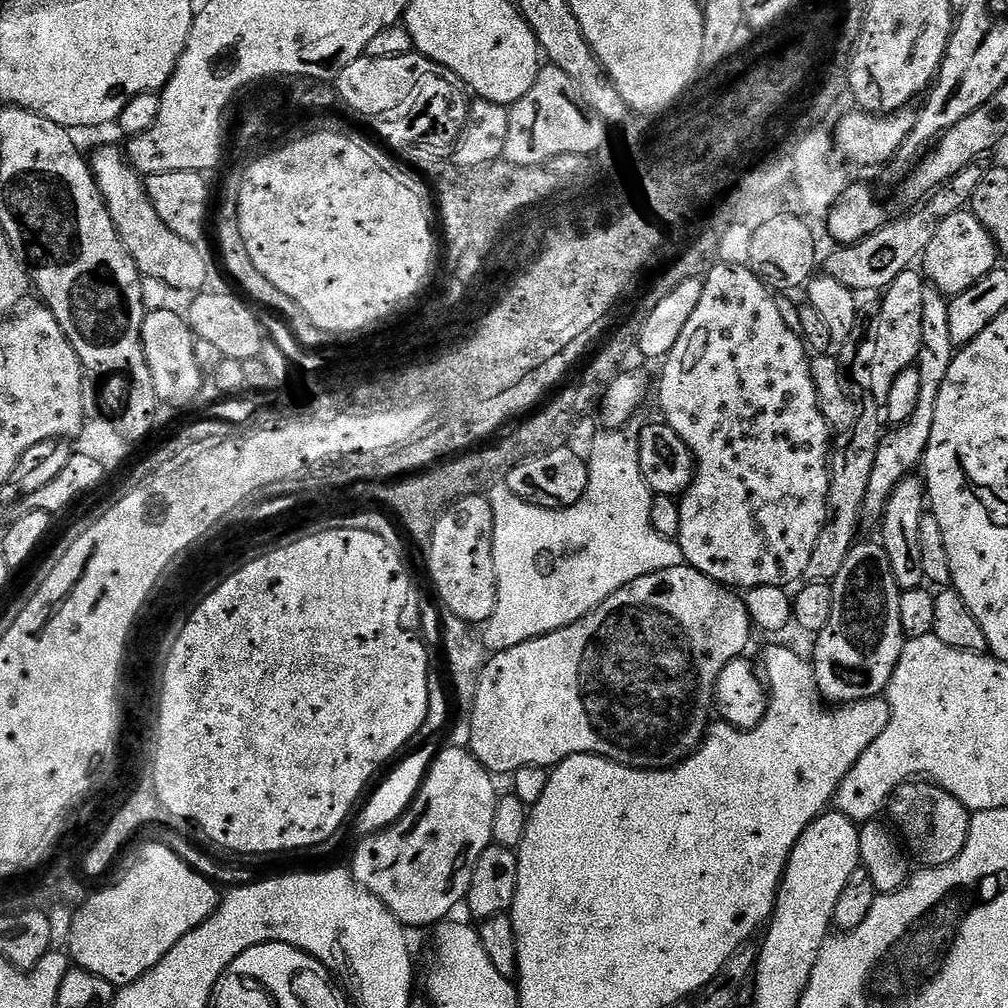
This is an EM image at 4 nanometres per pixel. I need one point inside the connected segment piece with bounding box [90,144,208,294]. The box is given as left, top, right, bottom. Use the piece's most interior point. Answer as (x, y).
(158, 252)

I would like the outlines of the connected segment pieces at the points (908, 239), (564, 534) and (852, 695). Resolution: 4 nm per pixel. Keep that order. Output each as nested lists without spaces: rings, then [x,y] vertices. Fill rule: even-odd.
[[[980,162],[966,166],[966,170],[958,170],[954,178],[940,185],[923,201],[924,212],[912,212],[909,216],[898,217],[897,220],[896,217],[889,219],[877,232],[862,238],[862,242],[833,247],[833,252],[825,260],[823,257],[823,271],[830,278],[838,278],[842,286],[857,294],[883,293],[890,282],[898,278],[898,274],[909,271],[915,265],[912,263],[915,260],[917,263],[923,257],[926,246],[930,246],[930,238],[934,238],[938,218],[967,209],[971,205],[974,186],[982,182],[984,170],[985,165]]]
[[[600,430],[600,433],[593,438],[592,449],[586,452],[588,462],[586,494],[582,494],[582,498],[574,506],[569,508],[543,508],[537,504],[531,504],[522,498],[518,498],[518,494],[514,494],[509,490],[507,483],[504,482],[497,482],[488,489],[486,495],[494,514],[492,553],[494,554],[494,570],[496,571],[496,605],[494,606],[494,614],[482,628],[482,639],[485,649],[489,653],[505,652],[527,640],[545,636],[554,630],[562,630],[566,626],[578,622],[586,614],[590,614],[599,604],[606,602],[606,598],[610,598],[610,594],[614,594],[622,586],[626,586],[646,574],[654,574],[658,570],[666,570],[684,563],[684,555],[679,543],[676,540],[662,538],[662,534],[658,534],[658,530],[654,530],[654,526],[650,522],[650,506],[652,505],[654,493],[649,490],[642,474],[642,466],[638,458],[639,439],[635,435],[627,436],[626,433],[627,431],[624,430]]]
[[[856,542],[846,554],[842,570],[831,580],[834,606],[830,622],[815,637],[816,649],[810,655],[821,697],[836,706],[883,697],[906,643],[902,618],[898,618],[902,590],[890,570],[883,543],[875,543]]]

